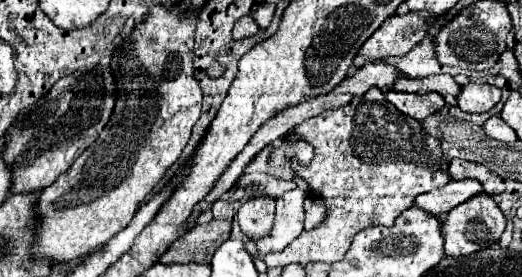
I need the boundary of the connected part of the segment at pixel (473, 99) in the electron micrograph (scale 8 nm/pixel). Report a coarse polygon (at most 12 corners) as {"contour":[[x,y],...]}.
{"contour":[[470,82],[458,94],[464,112],[486,112],[500,100],[496,86]]}

